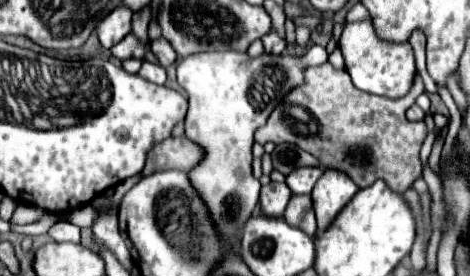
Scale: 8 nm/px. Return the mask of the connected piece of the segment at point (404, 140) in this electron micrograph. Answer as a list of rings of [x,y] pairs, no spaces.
[[[326,61],[322,65],[309,67],[305,70],[304,85],[294,87],[294,91],[290,91],[290,95],[286,95],[286,99],[282,99],[278,103],[278,107],[268,117],[268,123],[256,131],[256,141],[262,145],[268,141],[274,141],[276,145],[284,143],[284,141],[296,143],[304,151],[318,157],[324,167],[340,169],[340,171],[348,173],[360,189],[370,187],[376,179],[382,179],[384,183],[388,183],[388,187],[394,193],[402,195],[422,175],[420,147],[426,139],[426,125],[410,123],[404,115],[406,109],[412,105],[412,95],[420,95],[422,91],[424,91],[424,87],[412,87],[410,93],[398,101],[362,93],[360,89],[354,87],[354,83],[346,71],[336,71]]]

